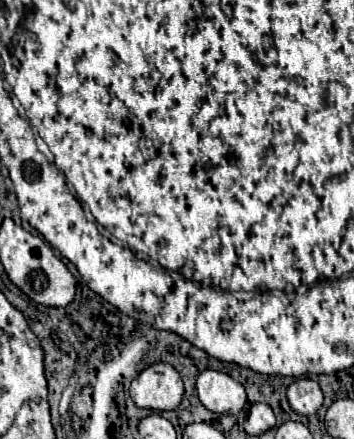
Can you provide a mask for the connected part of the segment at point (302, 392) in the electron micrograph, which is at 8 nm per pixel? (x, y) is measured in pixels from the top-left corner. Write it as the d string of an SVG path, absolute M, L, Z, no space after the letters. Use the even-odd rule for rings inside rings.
M298 378L288 386L290 408L300 416L314 416L324 404L324 394L316 380Z

